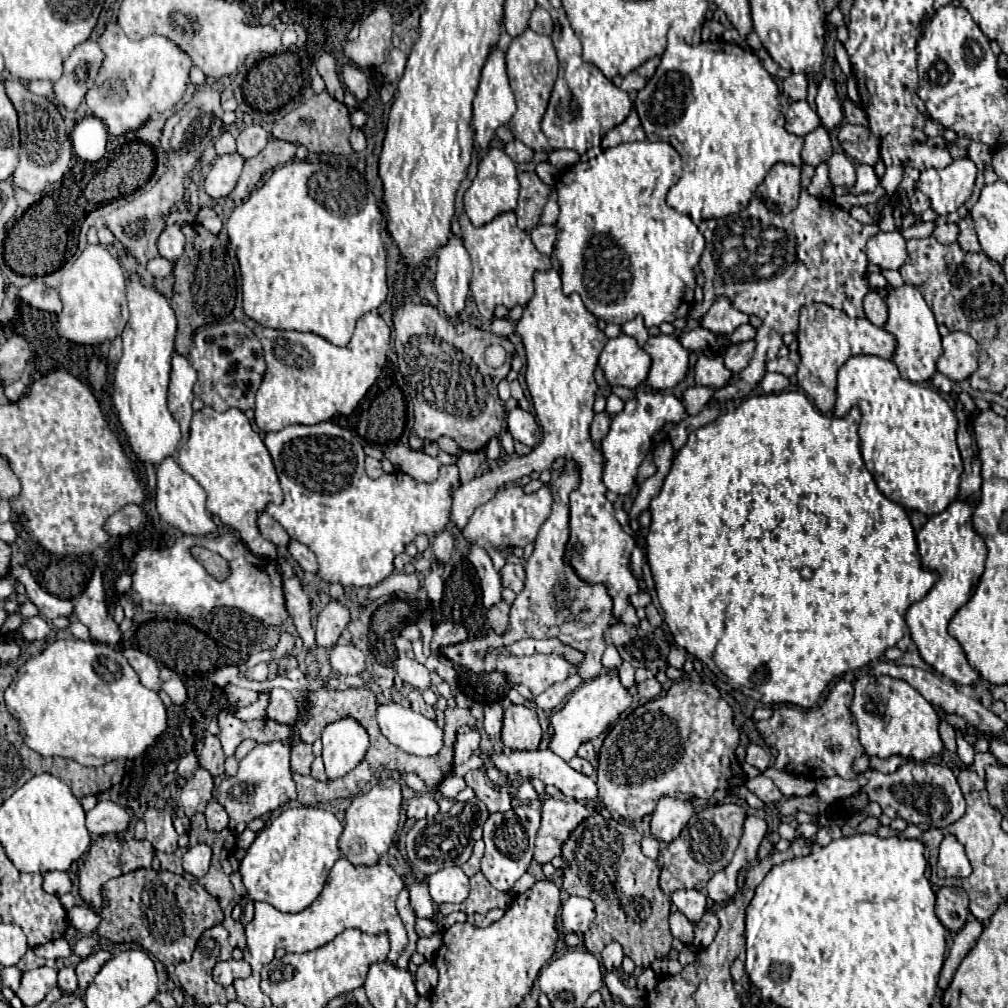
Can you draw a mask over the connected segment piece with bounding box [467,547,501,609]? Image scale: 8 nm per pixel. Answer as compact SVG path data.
M471 547L469 549L469 561L475 565L477 575L481 579L481 587L483 587L483 609L491 609L493 605L497 605L501 601L501 577L495 571L487 551L481 551L481 547Z

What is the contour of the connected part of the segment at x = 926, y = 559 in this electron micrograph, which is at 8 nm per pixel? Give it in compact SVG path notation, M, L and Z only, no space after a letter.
M957 499L943 513L931 517L927 525L917 533L917 547L919 547L923 569L935 571L939 579L925 595L925 599L913 603L905 613L911 639L917 645L925 663L929 663L937 673L941 673L943 677L951 679L957 685L975 685L979 679L979 673L969 665L957 639L953 639L947 633L947 625L951 617L957 613L959 607L963 607L969 601L975 585L979 583L985 557L987 557L983 539L973 531L973 523L971 523L973 509L975 505Z

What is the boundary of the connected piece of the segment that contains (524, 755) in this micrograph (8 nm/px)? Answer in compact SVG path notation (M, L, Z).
M535 749L535 751L513 751L513 753L493 753L491 755L491 763L507 773L507 775L521 775L521 779L539 779L543 781L545 785L555 785L563 795L567 797L573 797L577 801L589 801L589 799L595 799L597 797L597 785L591 777L571 769L561 757L557 757L553 751L549 749Z

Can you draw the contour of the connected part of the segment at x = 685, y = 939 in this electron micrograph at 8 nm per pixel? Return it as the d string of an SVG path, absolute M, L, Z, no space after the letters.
M671 913L671 917L669 917L669 923L671 923L671 933L673 933L673 937L675 939L679 939L681 943L685 943L685 945L691 945L693 943L693 923L689 923L687 919L685 919L685 915L681 915L681 913Z

